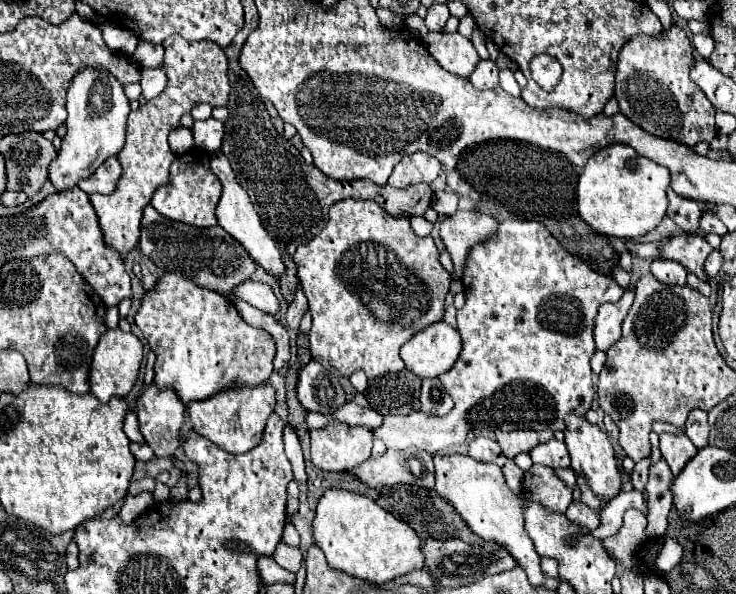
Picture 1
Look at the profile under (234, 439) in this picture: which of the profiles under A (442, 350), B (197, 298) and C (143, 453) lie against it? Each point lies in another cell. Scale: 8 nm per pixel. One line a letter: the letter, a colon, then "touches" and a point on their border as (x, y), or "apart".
A: apart
B: touches (224, 389)
C: apart

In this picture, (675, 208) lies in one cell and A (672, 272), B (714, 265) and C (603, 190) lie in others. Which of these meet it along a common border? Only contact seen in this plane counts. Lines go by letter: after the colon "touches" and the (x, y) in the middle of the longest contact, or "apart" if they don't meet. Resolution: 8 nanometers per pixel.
A: apart
B: apart
C: touches (668, 201)

